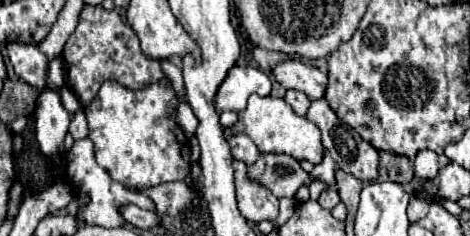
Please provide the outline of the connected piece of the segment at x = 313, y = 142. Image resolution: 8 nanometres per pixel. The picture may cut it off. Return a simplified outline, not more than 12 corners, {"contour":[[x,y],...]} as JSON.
{"contour":[[250,95],[232,133],[262,153],[320,163],[320,129],[278,97]]}

